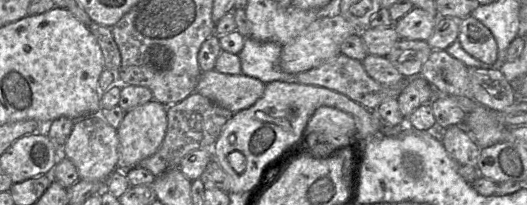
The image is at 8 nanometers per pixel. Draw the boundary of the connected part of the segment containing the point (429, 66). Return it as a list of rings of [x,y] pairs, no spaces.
[[[433,50],[423,65],[420,76],[439,94],[472,97],[468,67],[446,50]]]

